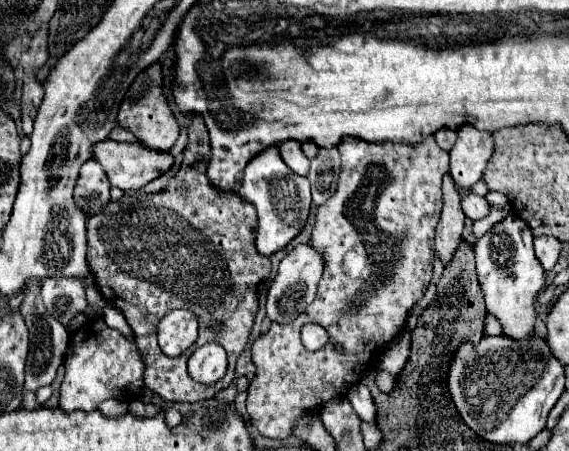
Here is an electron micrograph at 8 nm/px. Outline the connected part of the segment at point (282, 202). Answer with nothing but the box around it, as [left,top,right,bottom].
[240,145,310,255]

